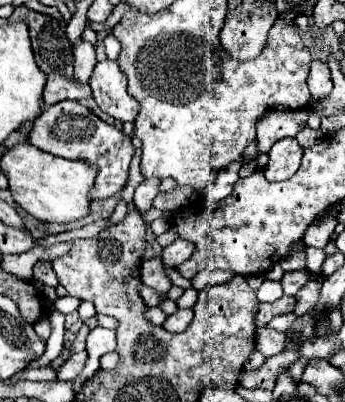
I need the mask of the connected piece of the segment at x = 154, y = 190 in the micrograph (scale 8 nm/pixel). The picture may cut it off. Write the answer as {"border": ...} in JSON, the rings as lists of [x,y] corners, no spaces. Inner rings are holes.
{"border":[[[144,180],[144,182],[136,188],[134,204],[136,204],[136,210],[138,210],[140,214],[148,214],[148,212],[150,212],[152,200],[154,200],[156,194],[158,194],[158,186],[160,186],[158,180]]]}

